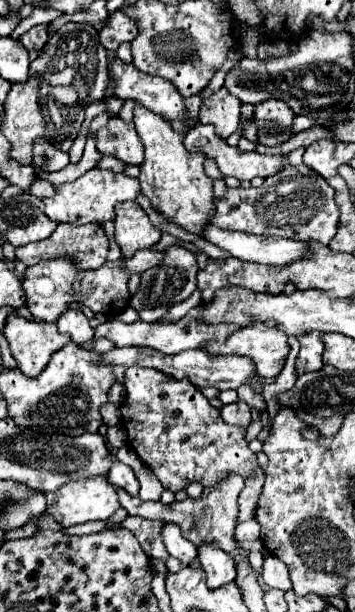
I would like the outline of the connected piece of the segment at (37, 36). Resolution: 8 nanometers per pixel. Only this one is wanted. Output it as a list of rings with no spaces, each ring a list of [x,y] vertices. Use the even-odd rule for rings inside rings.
[[[35,26],[27,34],[23,34],[19,40],[27,50],[41,50],[47,42],[47,26]]]

